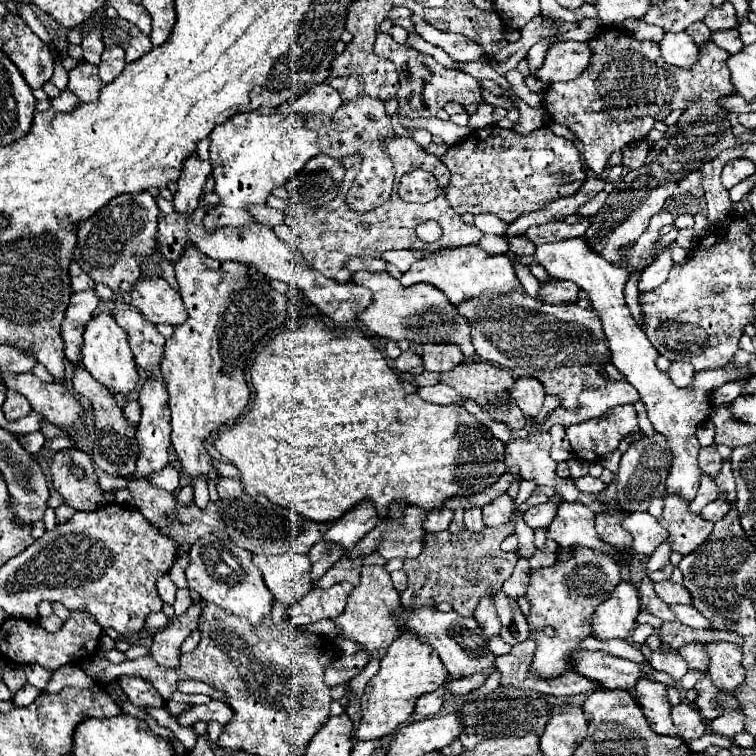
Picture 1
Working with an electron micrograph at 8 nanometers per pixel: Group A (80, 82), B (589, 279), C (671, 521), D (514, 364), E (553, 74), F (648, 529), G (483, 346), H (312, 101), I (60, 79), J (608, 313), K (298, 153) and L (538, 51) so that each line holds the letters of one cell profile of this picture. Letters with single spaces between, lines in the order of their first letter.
A
B J
C
D G
E
F
H
I
K
L

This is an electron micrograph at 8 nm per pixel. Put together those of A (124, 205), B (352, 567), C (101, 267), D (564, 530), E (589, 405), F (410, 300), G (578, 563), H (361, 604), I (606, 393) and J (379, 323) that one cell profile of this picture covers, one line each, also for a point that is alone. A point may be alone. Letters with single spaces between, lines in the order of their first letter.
A C
B
D
E I
F J
G
H

